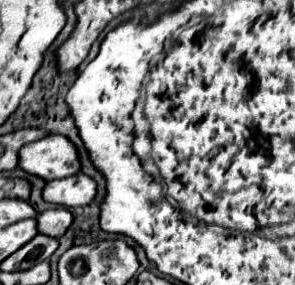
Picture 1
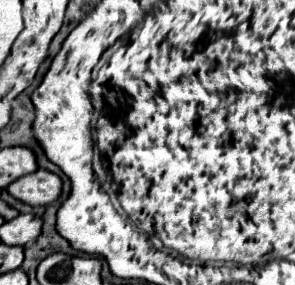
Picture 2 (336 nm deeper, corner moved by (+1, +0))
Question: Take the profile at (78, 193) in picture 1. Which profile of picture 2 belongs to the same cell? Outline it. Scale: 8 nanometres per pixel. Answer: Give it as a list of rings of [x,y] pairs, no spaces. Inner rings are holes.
[[[38,168],[36,172],[14,180],[6,190],[28,206],[46,206],[60,196],[62,180],[56,174]]]

